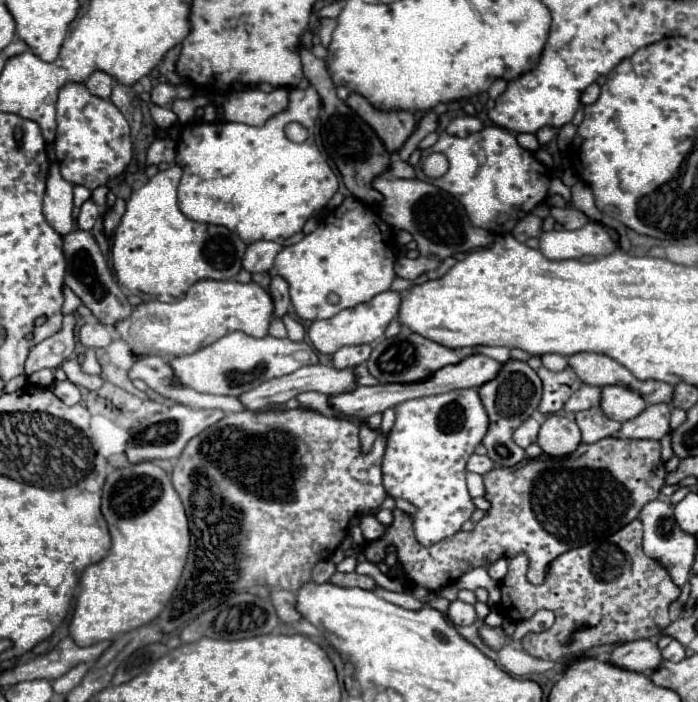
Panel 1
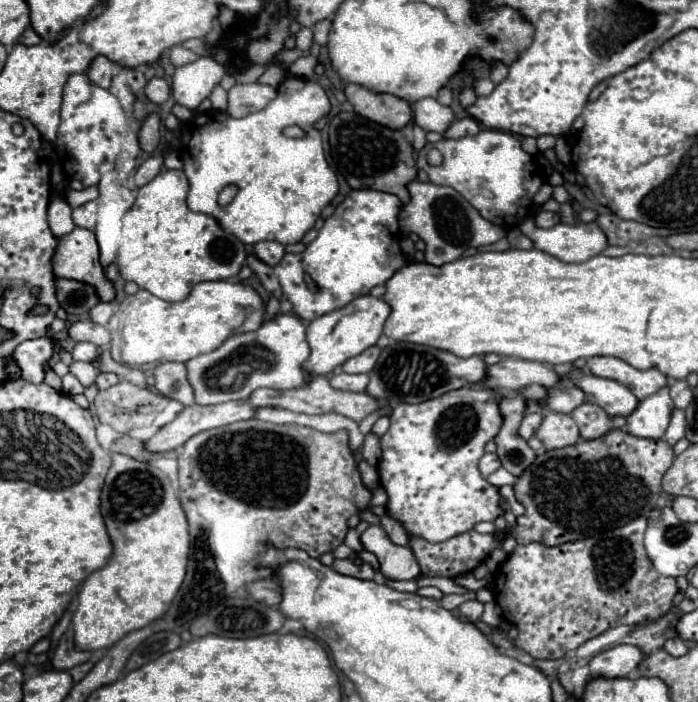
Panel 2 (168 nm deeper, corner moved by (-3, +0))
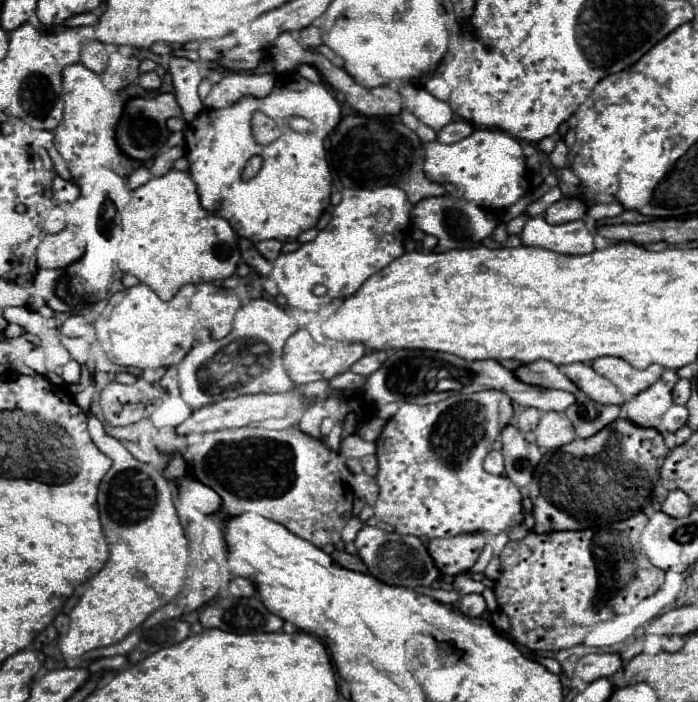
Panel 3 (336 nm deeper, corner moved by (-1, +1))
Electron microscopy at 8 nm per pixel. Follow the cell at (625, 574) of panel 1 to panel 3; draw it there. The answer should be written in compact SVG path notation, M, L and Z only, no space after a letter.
M636 513L626 521L614 523L610 529L582 529L582 531L554 531L554 533L534 533L518 541L508 541L502 559L502 575L498 583L498 603L500 609L510 617L514 631L510 637L514 643L528 647L532 651L560 651L574 647L584 641L586 631L598 621L612 619L614 615L628 613L634 605L650 595L654 595L664 583L664 571L656 569L648 557L642 553L642 547L636 535L642 533L648 517Z

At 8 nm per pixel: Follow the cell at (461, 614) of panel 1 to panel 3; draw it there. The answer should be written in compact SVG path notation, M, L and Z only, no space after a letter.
M462 595L460 601L458 601L458 609L464 615L480 617L480 615L486 613L486 601L484 601L482 595Z

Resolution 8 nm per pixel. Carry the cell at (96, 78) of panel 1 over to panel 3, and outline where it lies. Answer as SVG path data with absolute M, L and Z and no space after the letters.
M88 41L82 49L82 57L80 61L94 73L102 73L108 65L108 49L112 49L110 45L106 43L100 43L100 41Z

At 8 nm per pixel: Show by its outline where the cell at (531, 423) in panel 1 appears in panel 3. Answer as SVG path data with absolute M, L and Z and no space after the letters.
M524 409L520 415L518 415L518 429L522 431L522 433L526 433L526 431L534 431L536 429L536 425L538 425L538 421L540 421L540 417L542 417L542 411L540 409Z

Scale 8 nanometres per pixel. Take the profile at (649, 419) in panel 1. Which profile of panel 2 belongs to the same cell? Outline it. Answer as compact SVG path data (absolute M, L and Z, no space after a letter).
M664 388L638 404L638 408L626 418L626 430L638 438L662 438L670 424L672 410L674 402L668 388Z

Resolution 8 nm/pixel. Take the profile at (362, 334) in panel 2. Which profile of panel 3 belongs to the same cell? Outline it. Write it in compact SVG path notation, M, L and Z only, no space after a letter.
M306 329L296 331L288 341L286 341L286 349L284 349L284 367L288 371L288 375L292 377L292 381L296 385L300 383L308 383L308 381L318 381L318 379L332 379L334 375L348 371L350 365L354 361L358 361L362 355L366 353L364 345L358 345L358 341L352 341L350 345L346 343L336 343L332 347L328 345L320 345L316 343L310 333Z

